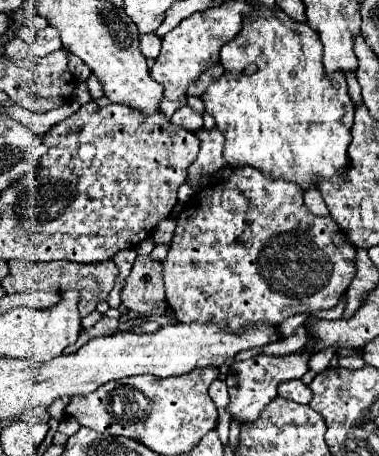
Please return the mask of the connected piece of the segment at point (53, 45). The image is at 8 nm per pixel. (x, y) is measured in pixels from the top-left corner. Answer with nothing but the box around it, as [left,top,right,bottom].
[29,25,61,57]

